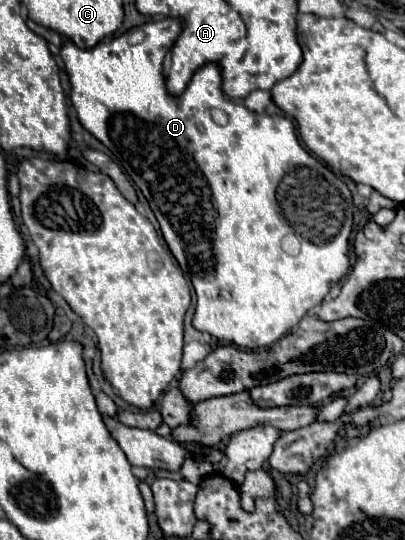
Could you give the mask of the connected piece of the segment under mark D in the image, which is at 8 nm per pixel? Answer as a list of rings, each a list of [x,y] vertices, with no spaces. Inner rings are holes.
[[[166,17],[160,21],[150,21],[144,25],[132,28],[131,30],[117,35],[110,41],[102,41],[92,49],[80,49],[76,45],[72,45],[72,41],[64,41],[60,47],[60,59],[64,61],[64,69],[68,73],[70,79],[70,101],[76,109],[78,121],[82,123],[82,127],[86,131],[90,131],[104,147],[108,147],[116,159],[116,163],[120,165],[120,169],[132,177],[132,181],[138,185],[138,189],[144,193],[146,201],[150,203],[162,235],[172,251],[172,255],[176,257],[178,265],[182,267],[184,275],[190,277],[194,291],[196,291],[196,313],[194,313],[194,327],[198,331],[206,331],[212,337],[220,339],[220,341],[230,341],[238,347],[246,347],[246,349],[258,349],[258,347],[268,347],[274,341],[278,341],[282,335],[286,335],[294,325],[300,323],[300,319],[318,303],[322,303],[322,299],[328,295],[332,281],[340,281],[348,267],[350,267],[350,259],[348,259],[348,239],[350,239],[350,231],[352,231],[352,213],[354,213],[354,203],[352,203],[352,195],[346,187],[346,183],[336,177],[328,167],[322,167],[322,163],[318,159],[314,159],[296,139],[294,133],[294,125],[288,117],[280,117],[280,115],[258,115],[248,111],[242,103],[230,101],[226,99],[226,95],[220,89],[220,69],[214,63],[208,63],[204,67],[200,67],[194,77],[188,83],[188,91],[184,91],[182,97],[172,97],[166,91],[164,85],[163,63],[165,56],[171,50],[178,33],[182,29],[182,23],[178,19]],[[210,109],[222,109],[228,113],[228,125],[220,127],[212,121],[210,117]],[[288,235],[294,235],[300,249],[290,255],[284,249],[284,241]]]

